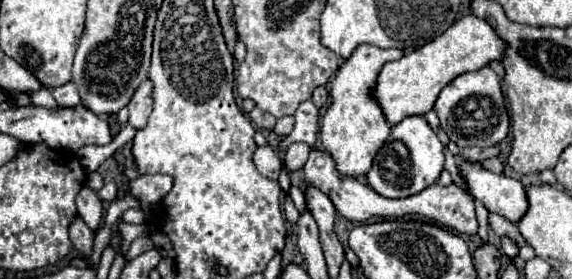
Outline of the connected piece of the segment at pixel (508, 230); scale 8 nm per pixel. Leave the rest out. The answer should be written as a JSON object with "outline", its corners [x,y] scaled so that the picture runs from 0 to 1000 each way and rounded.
{"outline":[[[860,763],[853,792],[857,792],[857,814],[860,814],[864,835],[871,835],[871,842],[888,842],[888,849],[895,849],[906,878],[916,878],[916,857],[913,857],[913,842],[909,842],[909,828],[906,828],[906,814],[902,814],[899,799],[885,792],[881,778],[874,778],[874,771],[867,771],[867,763]]]}

